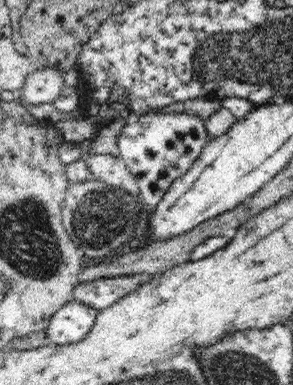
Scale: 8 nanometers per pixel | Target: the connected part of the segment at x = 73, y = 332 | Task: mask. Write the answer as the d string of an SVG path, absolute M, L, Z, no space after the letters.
M67 301L49 320L46 343L51 345L73 344L83 340L96 320L98 310L85 304Z

